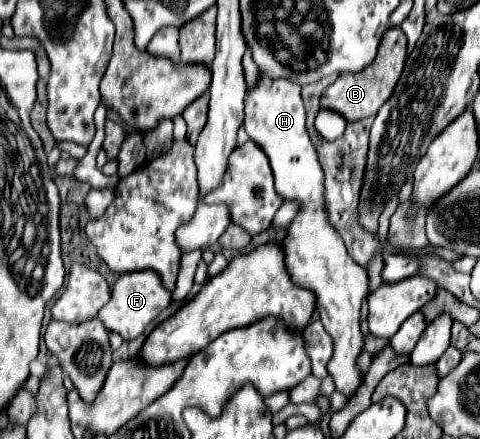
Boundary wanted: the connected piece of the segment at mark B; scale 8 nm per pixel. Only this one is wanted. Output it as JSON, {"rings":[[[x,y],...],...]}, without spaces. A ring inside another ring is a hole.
{"rings":[[[399,27],[387,29],[387,35],[383,35],[383,43],[379,45],[379,55],[375,57],[375,63],[371,63],[371,67],[365,67],[359,73],[341,73],[337,81],[323,91],[321,107],[339,111],[347,121],[357,121],[375,115],[375,111],[379,111],[379,107],[391,97],[391,91],[395,89],[395,83],[401,77],[405,57],[407,57],[405,33]]]}

